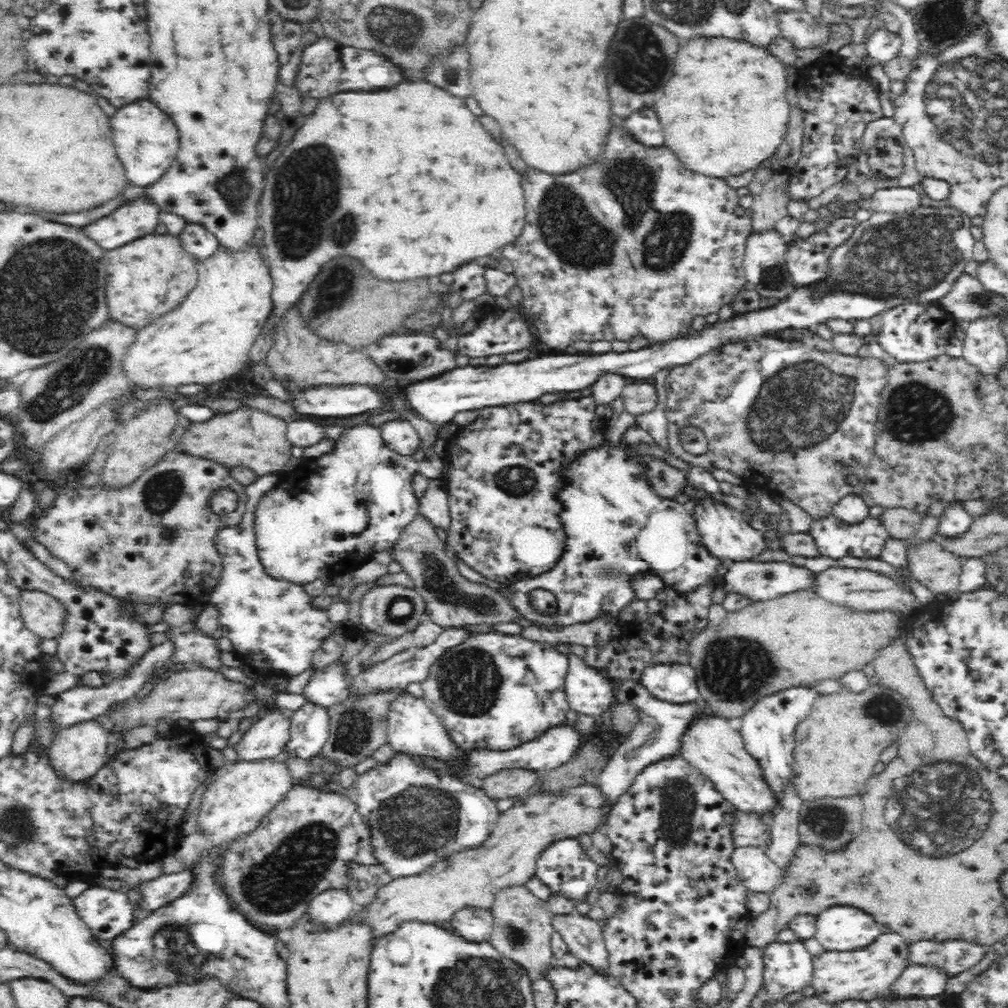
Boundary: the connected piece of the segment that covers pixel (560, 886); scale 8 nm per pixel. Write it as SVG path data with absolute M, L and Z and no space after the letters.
M576 837L561 838L552 841L537 858L533 876L543 882L552 895L564 896L569 901L581 902L594 896L599 866L586 855Z

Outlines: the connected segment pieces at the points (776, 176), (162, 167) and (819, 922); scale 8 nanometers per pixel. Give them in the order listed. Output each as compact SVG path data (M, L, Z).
M773 172L762 192L753 197L748 209L751 229L754 233L772 231L778 220L788 216L788 177L786 173Z
M140 100L120 108L112 118L112 142L118 148L118 158L126 168L126 176L134 186L146 188L158 181L160 177L176 162L179 151L179 133L172 119L158 110L154 102Z
M832 906L817 916L814 938L826 951L864 949L881 936L876 920L852 906Z

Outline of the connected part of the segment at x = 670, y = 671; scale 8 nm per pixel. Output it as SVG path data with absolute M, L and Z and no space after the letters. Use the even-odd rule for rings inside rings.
M648 665L641 670L638 681L657 699L671 704L690 704L700 700L695 672L690 665Z

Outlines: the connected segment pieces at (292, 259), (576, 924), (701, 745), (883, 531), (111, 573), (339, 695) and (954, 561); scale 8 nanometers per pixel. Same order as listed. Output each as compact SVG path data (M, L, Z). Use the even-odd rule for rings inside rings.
M416 78L404 84L398 84L390 90L378 90L378 92L344 92L344 94L334 94L328 98L322 98L320 104L315 107L312 116L304 122L302 128L294 134L294 140L290 146L282 150L280 156L274 160L270 166L267 177L265 178L264 194L260 198L260 217L259 223L262 226L263 254L264 260L268 262L268 270L272 279L270 298L272 308L264 326L260 328L260 334L252 346L249 358L252 363L264 362L268 350L270 350L275 328L279 322L283 321L284 314L292 309L298 299L304 294L309 284L320 274L320 270L332 260L340 256L350 256L360 260L378 280L389 281L391 284L398 284L400 280L410 280L414 274L416 278L427 280L430 276L440 276L446 272L454 272L459 266L472 263L476 258L490 256L496 248L502 248L512 242L522 232L524 222L526 222L526 210L522 188L520 188L520 176L512 170L508 164L504 150L500 144L496 144L488 132L484 132L482 124L478 118L466 108L462 98L450 96L449 92L444 92L424 80ZM332 194L344 194L344 200L332 202Z
M581 914L556 915L551 923L568 945L570 954L594 969L598 975L609 975L609 954L605 948L603 929L598 922Z
M710 711L698 714L680 735L678 754L708 777L714 788L737 809L764 816L775 805L773 793L769 792L761 776L760 766L745 749L740 731L734 730L727 718L711 714Z
M830 514L813 520L809 532L816 539L820 555L831 559L842 559L846 556L860 559L878 559L881 556L882 550L884 550L884 544L891 537L888 534L888 529L884 527L880 516L877 518L868 517L862 520L860 524L849 525L836 520Z
M169 449L165 456L149 470L144 471L130 487L116 490L106 491L101 489L100 485L94 487L60 487L59 495L54 502L54 506L48 508L45 516L42 516L36 520L36 522L29 526L36 542L43 544L55 558L62 560L68 564L68 567L72 570L76 580L79 580L79 584L82 587L94 588L101 590L104 594L116 597L118 599L126 599L134 602L142 603L161 603L170 602L170 600L164 600L166 596L172 596L172 594L198 594L198 592L204 592L204 590L214 589L222 578L222 558L216 551L214 546L214 537L218 534L220 529L224 527L236 526L246 512L246 503L248 503L248 496L246 491L247 485L240 483L234 476L232 476L230 468L226 468L224 464L218 464L218 461L211 459L204 459L200 457L194 457L181 452L180 449ZM230 486L242 499L243 503L230 514L214 514L209 508L210 498L214 496L216 490L220 488L226 488Z
M332 663L322 669L316 669L304 686L302 696L307 702L323 707L325 710L340 704L347 698L347 674L342 664Z
M922 541L907 546L907 560L912 578L936 594L954 593L967 559L945 551L938 542Z

